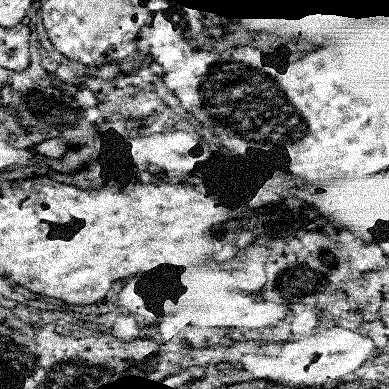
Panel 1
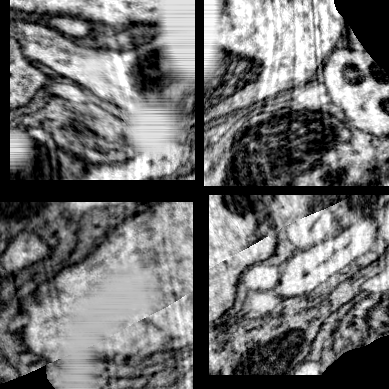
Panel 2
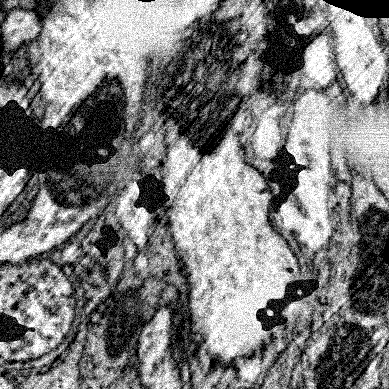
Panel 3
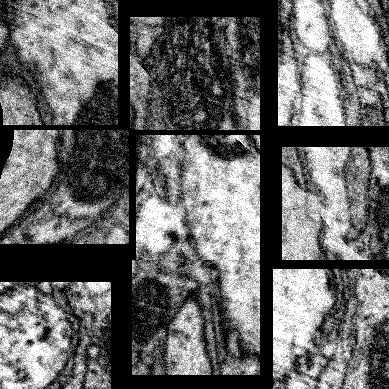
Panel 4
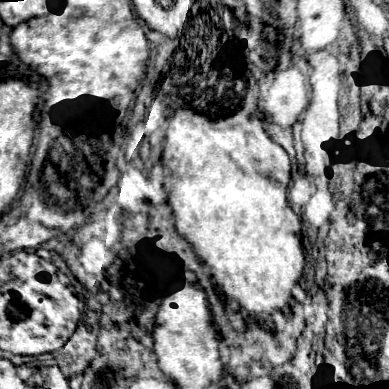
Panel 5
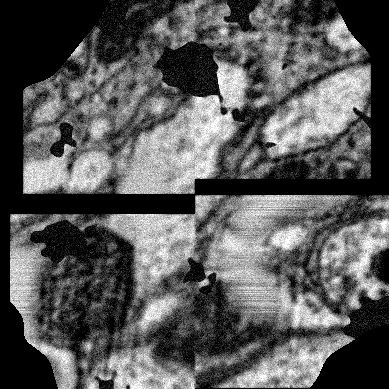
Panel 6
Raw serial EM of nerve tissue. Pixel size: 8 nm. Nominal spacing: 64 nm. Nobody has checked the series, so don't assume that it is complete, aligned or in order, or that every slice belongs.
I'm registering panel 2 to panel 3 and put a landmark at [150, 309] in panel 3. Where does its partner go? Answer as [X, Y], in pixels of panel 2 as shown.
[50, 228]

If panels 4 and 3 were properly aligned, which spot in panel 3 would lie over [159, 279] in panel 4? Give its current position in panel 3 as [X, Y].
[139, 275]

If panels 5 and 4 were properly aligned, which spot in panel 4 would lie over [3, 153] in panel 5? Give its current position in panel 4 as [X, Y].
[38, 151]

